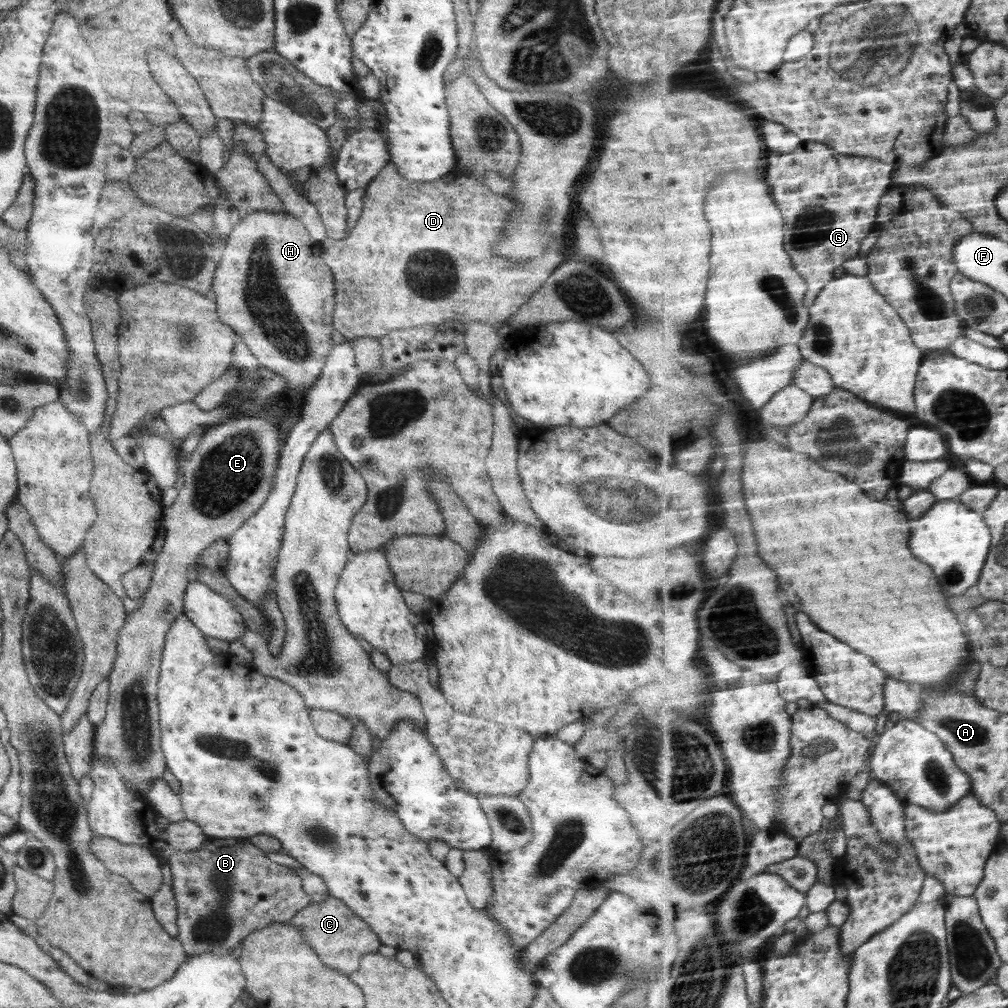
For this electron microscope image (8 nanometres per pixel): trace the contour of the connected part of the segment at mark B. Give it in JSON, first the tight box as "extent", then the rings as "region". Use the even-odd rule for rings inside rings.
{"extent":[167,837,312,955],"region":[[[207,837],[198,851],[176,854],[167,861],[177,904],[177,939],[188,955],[204,952],[227,955],[230,951],[240,953],[242,941],[251,932],[271,922],[287,922],[312,902],[311,895],[304,892],[302,876],[298,871],[272,862],[246,837]]]}

